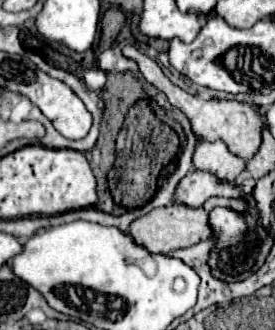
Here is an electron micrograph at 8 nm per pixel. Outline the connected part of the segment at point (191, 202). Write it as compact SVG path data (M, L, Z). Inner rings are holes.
M199 170L189 172L175 188L175 202L185 204L189 208L199 208L211 196L229 196L229 198L247 198L241 188L235 184L219 184L211 174L203 174Z

